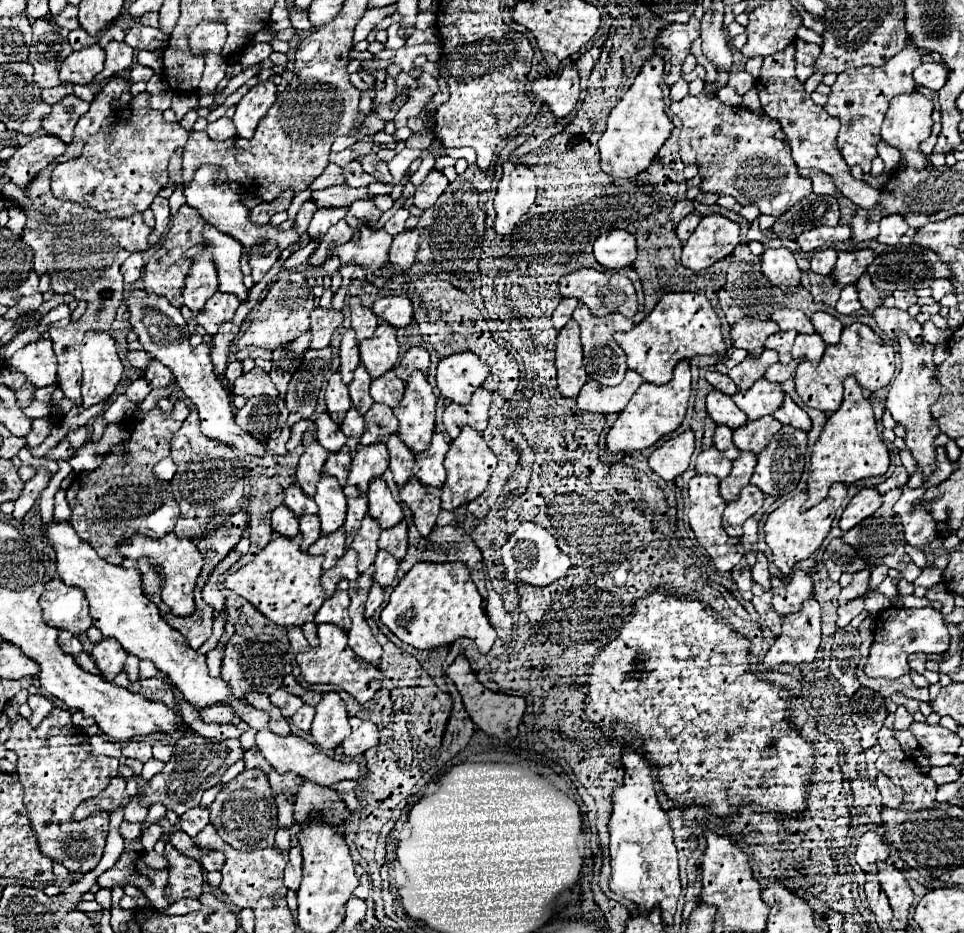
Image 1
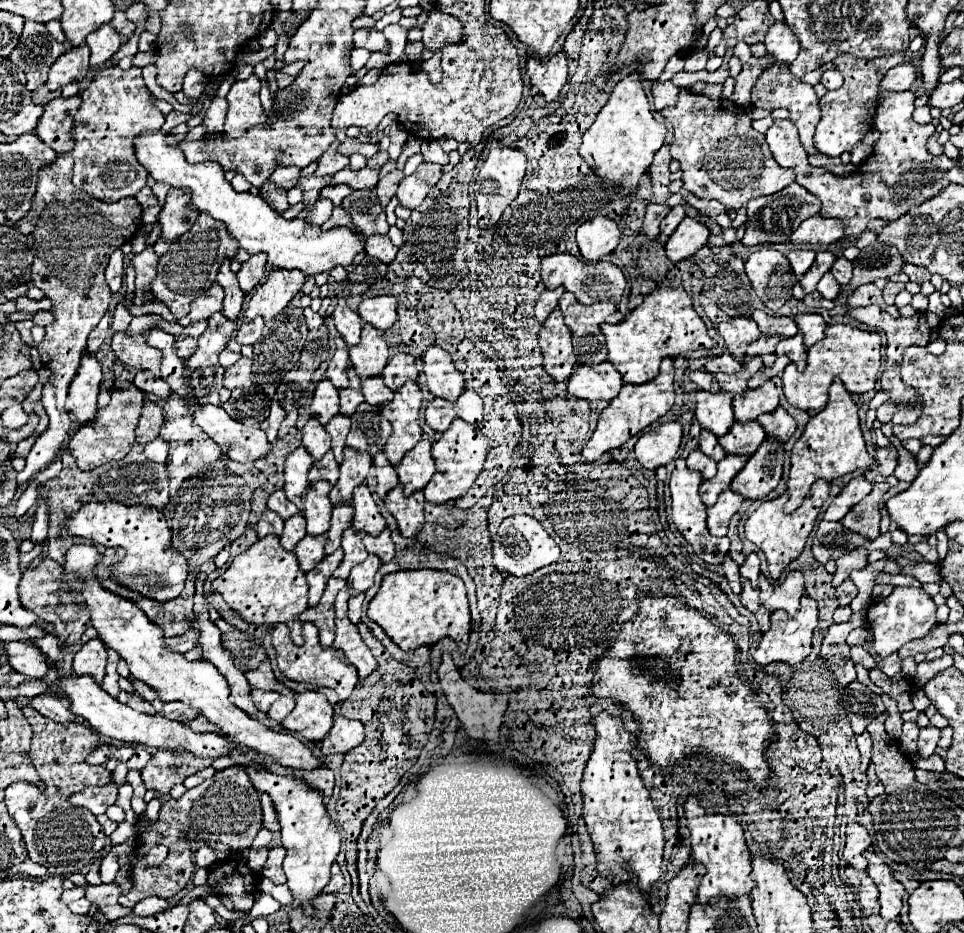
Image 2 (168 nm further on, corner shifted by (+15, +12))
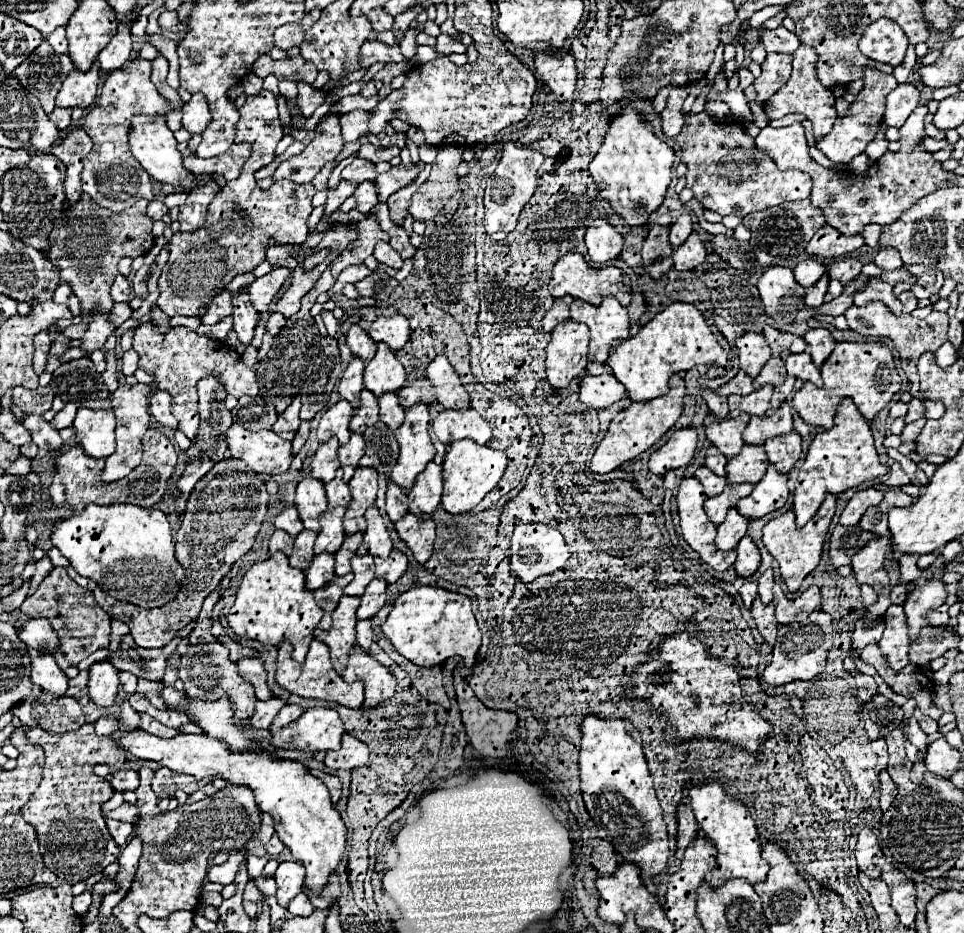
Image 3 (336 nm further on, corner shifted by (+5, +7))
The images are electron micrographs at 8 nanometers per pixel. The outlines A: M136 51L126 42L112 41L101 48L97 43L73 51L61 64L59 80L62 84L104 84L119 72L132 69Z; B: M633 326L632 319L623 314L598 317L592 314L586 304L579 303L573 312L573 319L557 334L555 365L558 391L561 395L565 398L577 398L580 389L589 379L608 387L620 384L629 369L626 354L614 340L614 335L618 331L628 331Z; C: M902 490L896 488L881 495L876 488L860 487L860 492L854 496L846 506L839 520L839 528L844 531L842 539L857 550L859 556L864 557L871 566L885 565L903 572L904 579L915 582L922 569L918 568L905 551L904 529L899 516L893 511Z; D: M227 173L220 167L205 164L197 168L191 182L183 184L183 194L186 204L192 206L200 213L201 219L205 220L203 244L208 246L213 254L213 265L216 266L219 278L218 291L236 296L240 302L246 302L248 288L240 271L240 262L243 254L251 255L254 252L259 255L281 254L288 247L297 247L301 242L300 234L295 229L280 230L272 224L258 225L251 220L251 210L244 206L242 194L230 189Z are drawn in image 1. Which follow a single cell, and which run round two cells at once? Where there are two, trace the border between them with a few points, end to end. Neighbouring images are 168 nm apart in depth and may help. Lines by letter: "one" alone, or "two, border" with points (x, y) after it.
A: two, border (104, 49), (103, 68), (94, 77), (94, 83)
B: two, border (572, 319), (579, 326), (583, 366), (589, 378)
C: two, border (883, 495), (881, 505), (872, 515), (862, 519), (844, 533)
D: two, border (205, 223), (209, 223), (237, 239), (244, 253)

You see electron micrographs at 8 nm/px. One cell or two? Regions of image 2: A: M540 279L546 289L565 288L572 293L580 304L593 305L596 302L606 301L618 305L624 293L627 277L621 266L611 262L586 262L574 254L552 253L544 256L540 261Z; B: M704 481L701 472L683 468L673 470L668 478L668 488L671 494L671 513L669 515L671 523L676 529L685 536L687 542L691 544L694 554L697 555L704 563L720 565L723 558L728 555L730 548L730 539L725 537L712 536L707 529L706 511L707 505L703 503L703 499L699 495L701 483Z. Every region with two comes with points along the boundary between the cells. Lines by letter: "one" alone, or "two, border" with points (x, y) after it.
A: one
B: one

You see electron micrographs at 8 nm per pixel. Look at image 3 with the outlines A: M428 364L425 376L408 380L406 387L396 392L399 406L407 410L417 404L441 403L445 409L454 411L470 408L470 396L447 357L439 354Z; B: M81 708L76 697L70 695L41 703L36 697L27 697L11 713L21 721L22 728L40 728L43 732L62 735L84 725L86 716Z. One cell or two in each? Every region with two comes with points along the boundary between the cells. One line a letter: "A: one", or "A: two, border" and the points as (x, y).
A: two, border (425, 376), (435, 390), (437, 402)
B: one

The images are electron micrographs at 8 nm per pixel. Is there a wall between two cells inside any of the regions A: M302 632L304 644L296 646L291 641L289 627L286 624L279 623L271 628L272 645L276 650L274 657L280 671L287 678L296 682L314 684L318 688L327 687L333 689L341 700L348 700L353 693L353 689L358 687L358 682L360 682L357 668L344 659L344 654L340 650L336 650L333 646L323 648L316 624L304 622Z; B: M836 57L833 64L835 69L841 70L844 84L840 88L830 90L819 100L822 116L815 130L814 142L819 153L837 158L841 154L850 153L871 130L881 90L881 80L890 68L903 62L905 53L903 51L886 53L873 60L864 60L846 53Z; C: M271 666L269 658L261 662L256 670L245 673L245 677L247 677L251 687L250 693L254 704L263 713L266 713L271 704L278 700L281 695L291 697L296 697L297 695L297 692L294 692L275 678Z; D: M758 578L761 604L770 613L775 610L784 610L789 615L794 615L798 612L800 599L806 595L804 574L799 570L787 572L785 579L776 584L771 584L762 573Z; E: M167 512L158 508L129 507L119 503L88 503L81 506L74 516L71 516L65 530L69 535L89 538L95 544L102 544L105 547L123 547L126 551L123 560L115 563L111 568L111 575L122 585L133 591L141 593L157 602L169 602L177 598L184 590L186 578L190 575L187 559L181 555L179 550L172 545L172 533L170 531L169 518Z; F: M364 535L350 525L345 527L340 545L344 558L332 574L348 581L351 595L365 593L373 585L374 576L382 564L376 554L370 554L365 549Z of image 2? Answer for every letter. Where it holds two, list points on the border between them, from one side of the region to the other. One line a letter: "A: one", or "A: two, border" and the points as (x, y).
A: one
B: one
C: two, border (251, 688), (270, 689), (281, 694)
D: one
E: one
F: two, border (368, 553), (364, 560), (349, 572), (348, 580)

